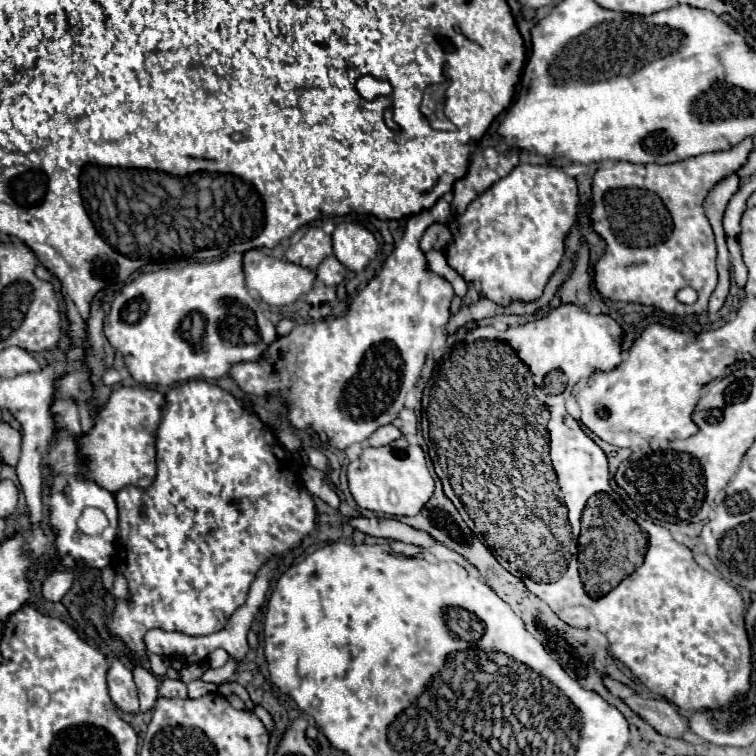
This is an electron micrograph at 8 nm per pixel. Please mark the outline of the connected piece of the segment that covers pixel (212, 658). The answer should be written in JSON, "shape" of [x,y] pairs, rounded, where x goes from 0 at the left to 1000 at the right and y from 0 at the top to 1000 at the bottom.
{"shape":[[[287,857],[287,860],[282,860],[282,862],[274,868],[274,878],[276,878],[279,884],[292,884],[292,881],[300,876],[300,870],[303,870],[303,865],[300,865],[295,857]]]}

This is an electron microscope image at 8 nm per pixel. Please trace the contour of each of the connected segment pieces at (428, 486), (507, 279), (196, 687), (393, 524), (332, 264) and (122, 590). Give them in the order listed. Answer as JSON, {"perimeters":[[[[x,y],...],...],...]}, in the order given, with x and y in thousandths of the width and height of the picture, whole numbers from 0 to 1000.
{"perimeters":[[[[536,579],[504,593],[483,590],[478,603],[459,616],[459,638],[478,672],[517,683],[549,683],[570,659],[575,646],[557,590],[541,587]]],[[[687,217],[668,235],[652,243],[631,265],[620,270],[615,283],[594,294],[599,320],[589,328],[597,354],[602,354],[615,373],[631,370],[636,389],[647,397],[671,405],[679,397],[708,397],[718,389],[724,368],[739,352],[745,339],[745,317],[763,288],[763,243],[739,222],[718,222],[708,217]]],[[[255,899],[255,902],[247,905],[247,913],[250,913],[250,923],[263,923],[263,921],[287,915],[287,905],[269,902],[269,899]]],[[[472,683],[472,685],[462,685],[456,690],[464,693],[470,701],[478,701],[488,709],[530,714],[530,717],[549,720],[549,722],[557,722],[557,725],[567,725],[570,720],[575,720],[575,714],[567,706],[549,701],[538,693],[530,693],[520,685],[480,685],[480,683]]],[[[433,339],[419,354],[419,370],[433,378],[446,378],[456,370],[456,352],[443,339]]],[[[160,759],[152,762],[149,780],[144,786],[149,786],[155,794],[171,794],[171,775],[165,772],[165,762],[160,762]]]]}

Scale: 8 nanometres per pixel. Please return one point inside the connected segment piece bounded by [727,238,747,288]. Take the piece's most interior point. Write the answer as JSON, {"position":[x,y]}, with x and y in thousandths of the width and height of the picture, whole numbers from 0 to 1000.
{"position":[978,358]}

